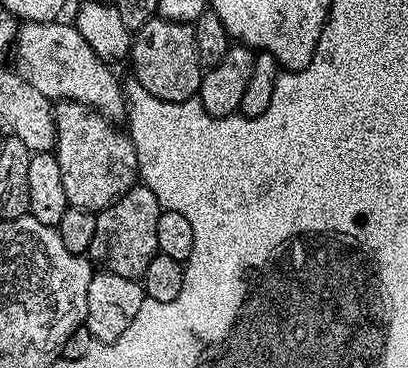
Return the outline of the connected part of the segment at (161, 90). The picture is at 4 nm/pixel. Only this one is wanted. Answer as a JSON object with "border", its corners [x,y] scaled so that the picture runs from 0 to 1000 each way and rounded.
{"border":[[[390,46],[358,57],[358,68],[348,68],[321,98],[321,166],[338,234],[358,242],[358,253],[377,253],[377,264],[397,274],[444,280],[488,250],[495,174],[485,155],[485,111],[473,65]]]}

